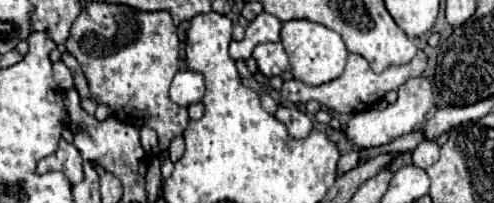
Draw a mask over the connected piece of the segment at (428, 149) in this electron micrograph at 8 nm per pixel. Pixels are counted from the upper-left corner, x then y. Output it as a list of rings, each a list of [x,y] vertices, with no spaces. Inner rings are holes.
[[[421,141],[413,151],[413,165],[427,169],[439,159],[439,145],[435,141]]]

